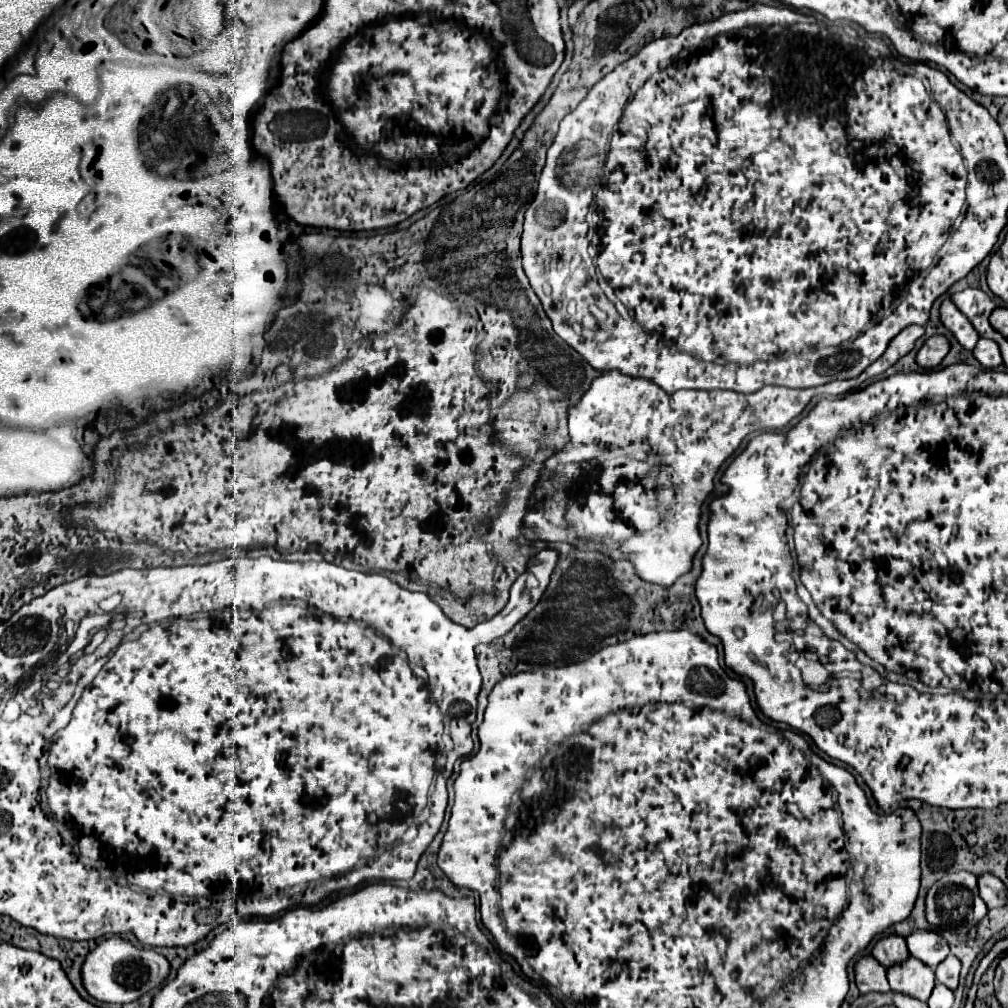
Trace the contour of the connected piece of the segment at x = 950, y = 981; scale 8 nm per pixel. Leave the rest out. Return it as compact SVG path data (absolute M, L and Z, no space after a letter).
M950 954L938 968L936 968L936 980L946 984L950 990L956 990L958 986L958 974L960 974L960 960Z

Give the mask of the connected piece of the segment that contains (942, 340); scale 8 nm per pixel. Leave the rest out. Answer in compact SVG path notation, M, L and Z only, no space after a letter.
M936 334L932 338L928 338L924 342L924 346L920 348L918 356L916 356L916 362L922 366L922 368L936 368L944 356L950 352L950 342L946 336L942 334Z

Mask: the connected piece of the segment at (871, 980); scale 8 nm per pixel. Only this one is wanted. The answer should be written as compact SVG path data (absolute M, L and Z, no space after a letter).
M862 956L854 964L854 978L860 994L890 990L886 980L886 968L874 956Z

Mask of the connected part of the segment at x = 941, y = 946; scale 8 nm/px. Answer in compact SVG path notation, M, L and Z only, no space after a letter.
M914 930L906 942L910 956L922 960L932 970L950 954L948 942L936 930Z

